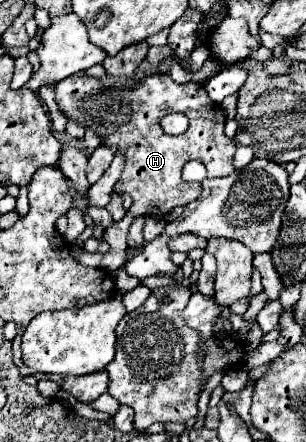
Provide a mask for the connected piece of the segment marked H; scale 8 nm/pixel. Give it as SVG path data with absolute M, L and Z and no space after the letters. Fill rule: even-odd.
M74 74L56 84L56 102L60 112L78 120L86 128L94 128L102 136L102 144L108 148L114 150L114 142L118 142L116 146L126 156L124 172L114 190L134 194L134 202L126 216L102 234L102 240L110 244L110 250L104 254L100 266L108 272L118 270L118 266L126 262L126 232L138 216L166 216L176 206L186 206L200 196L200 184L182 180L182 166L188 160L200 160L208 170L208 178L234 172L232 158L236 142L224 134L226 116L220 104L212 102L206 90L194 82L178 84L168 74L152 74L136 90L116 90L102 88L98 78ZM170 112L184 112L188 116L190 126L184 134L164 134L160 120Z

